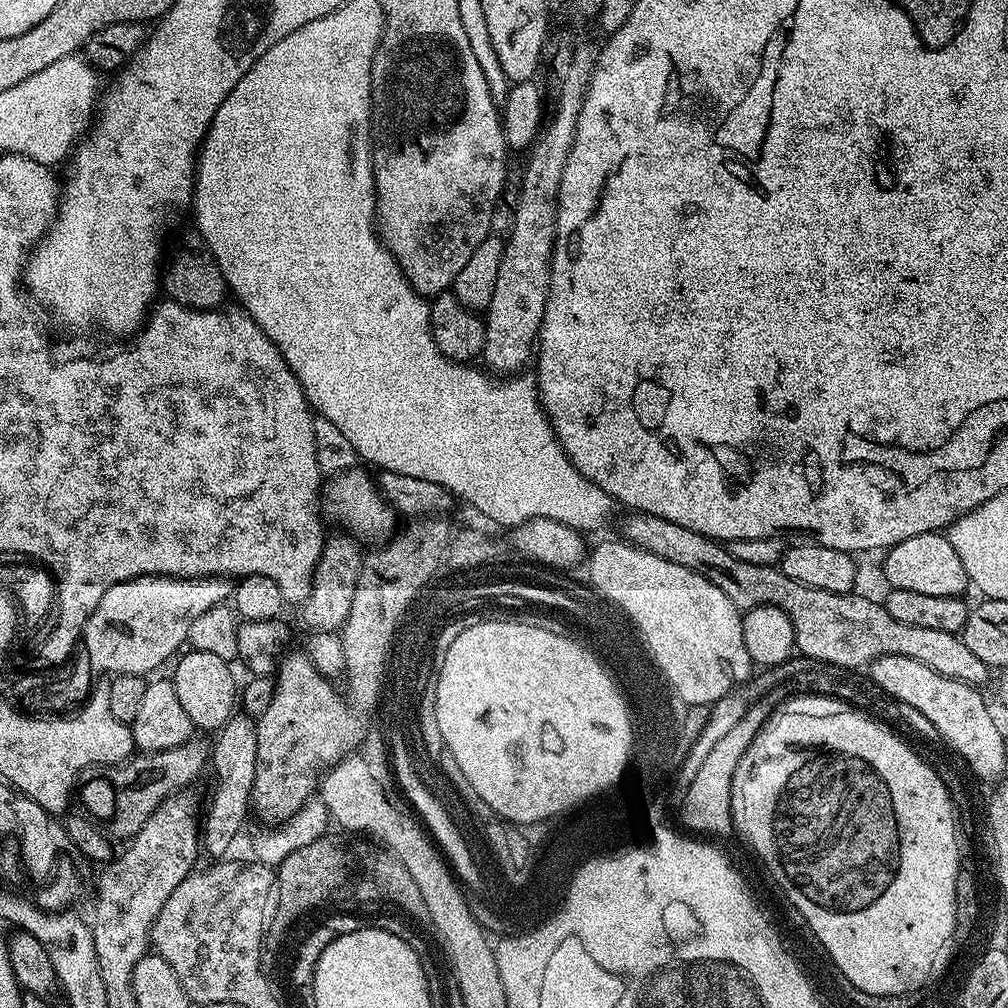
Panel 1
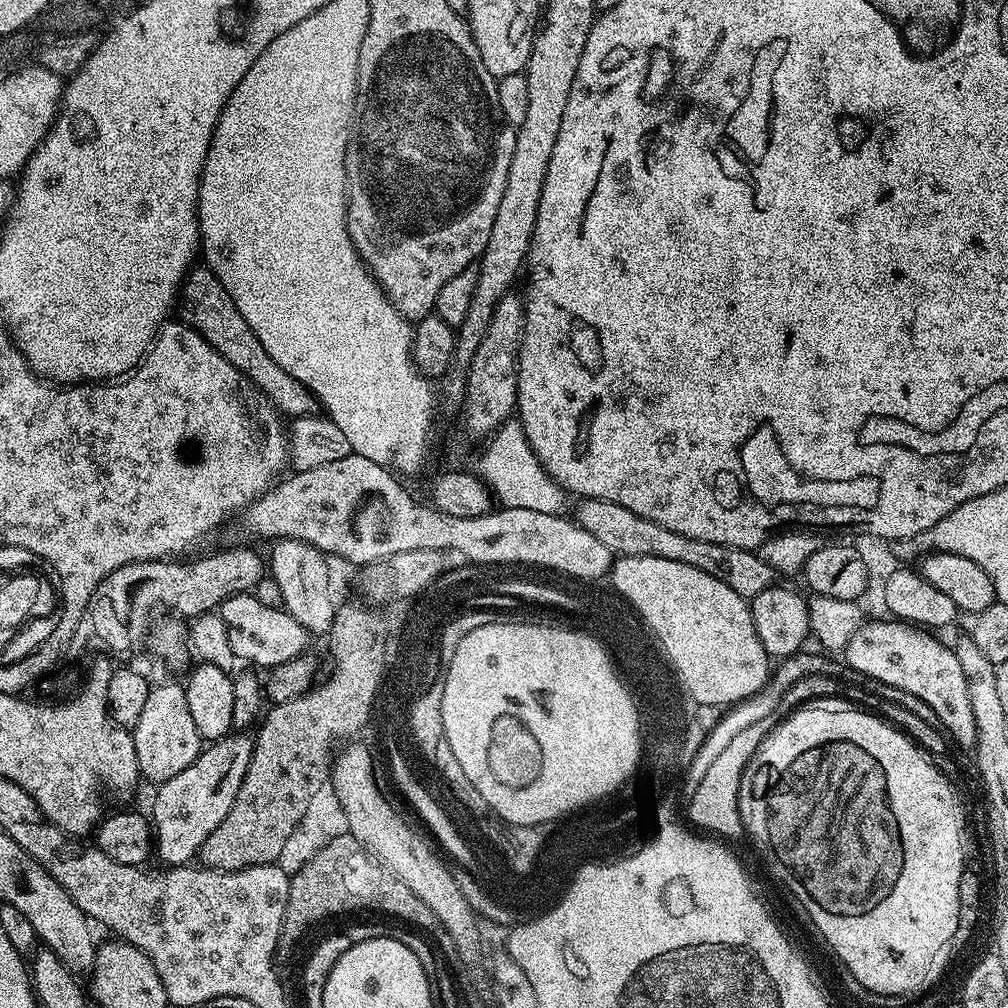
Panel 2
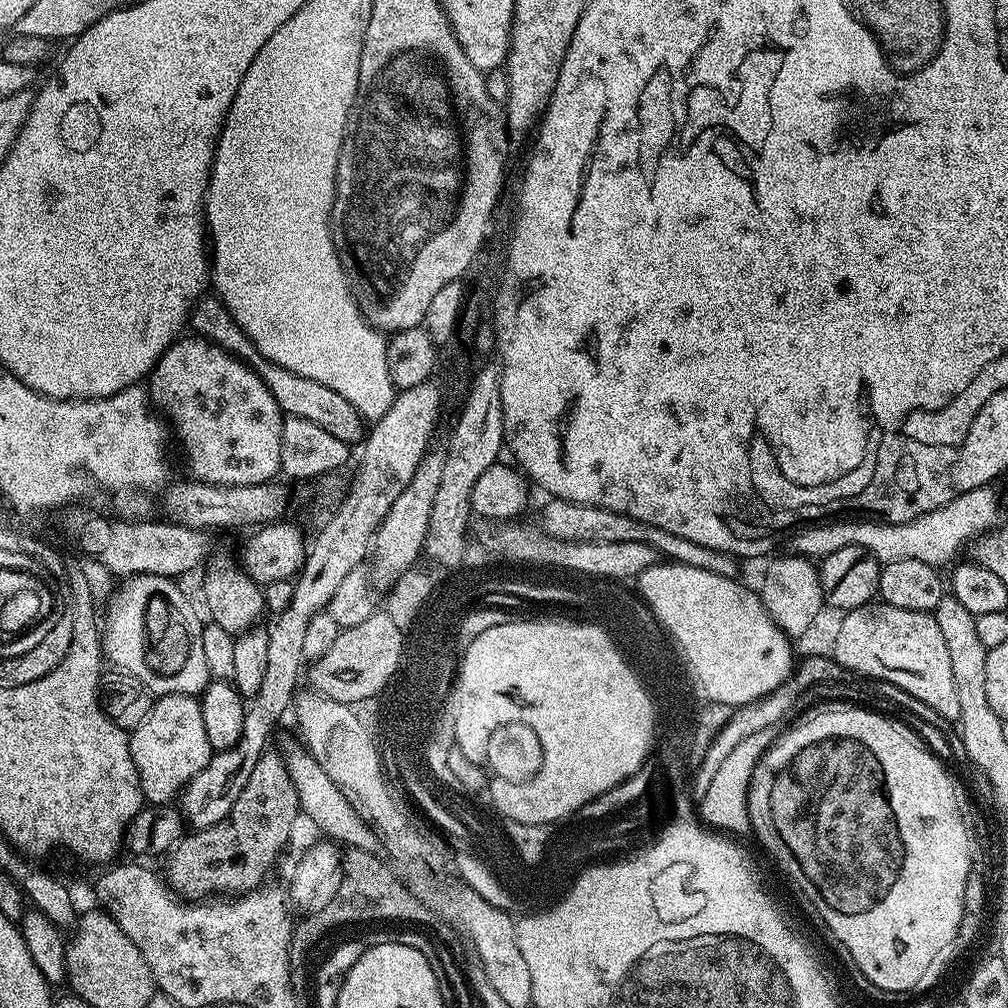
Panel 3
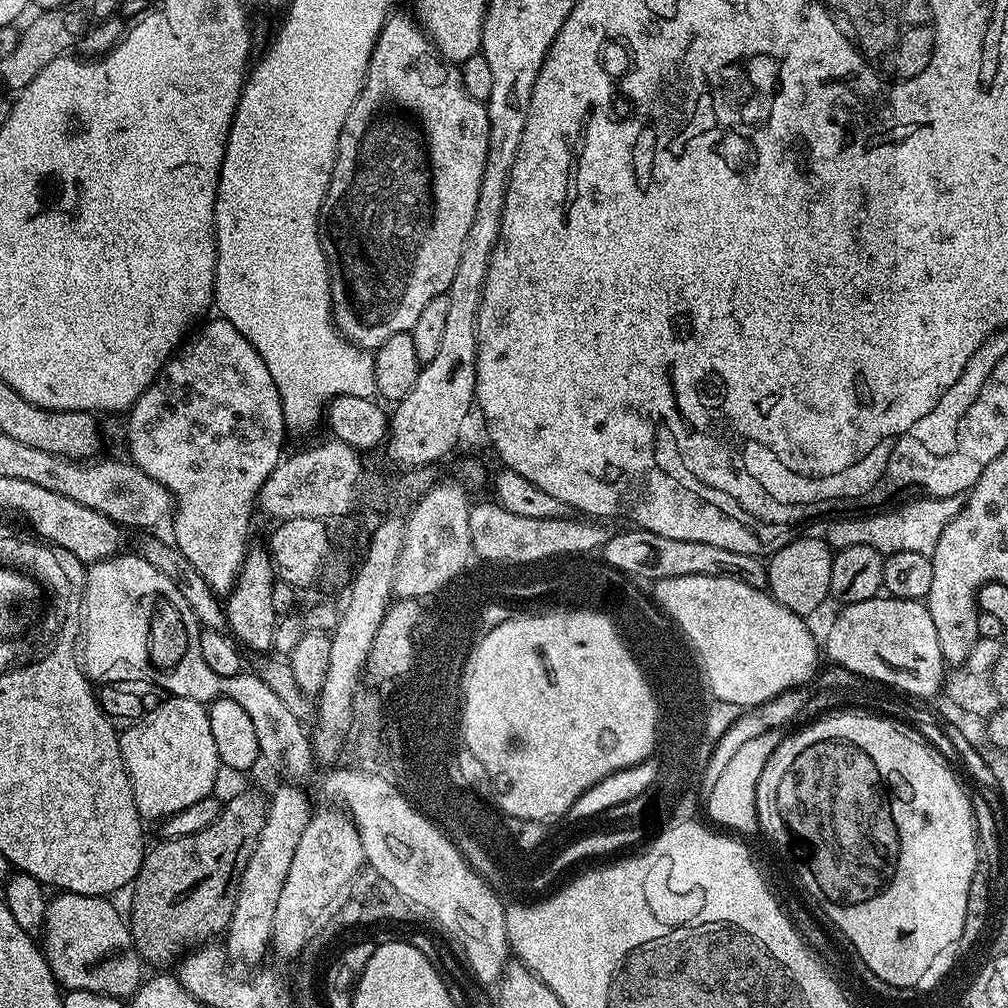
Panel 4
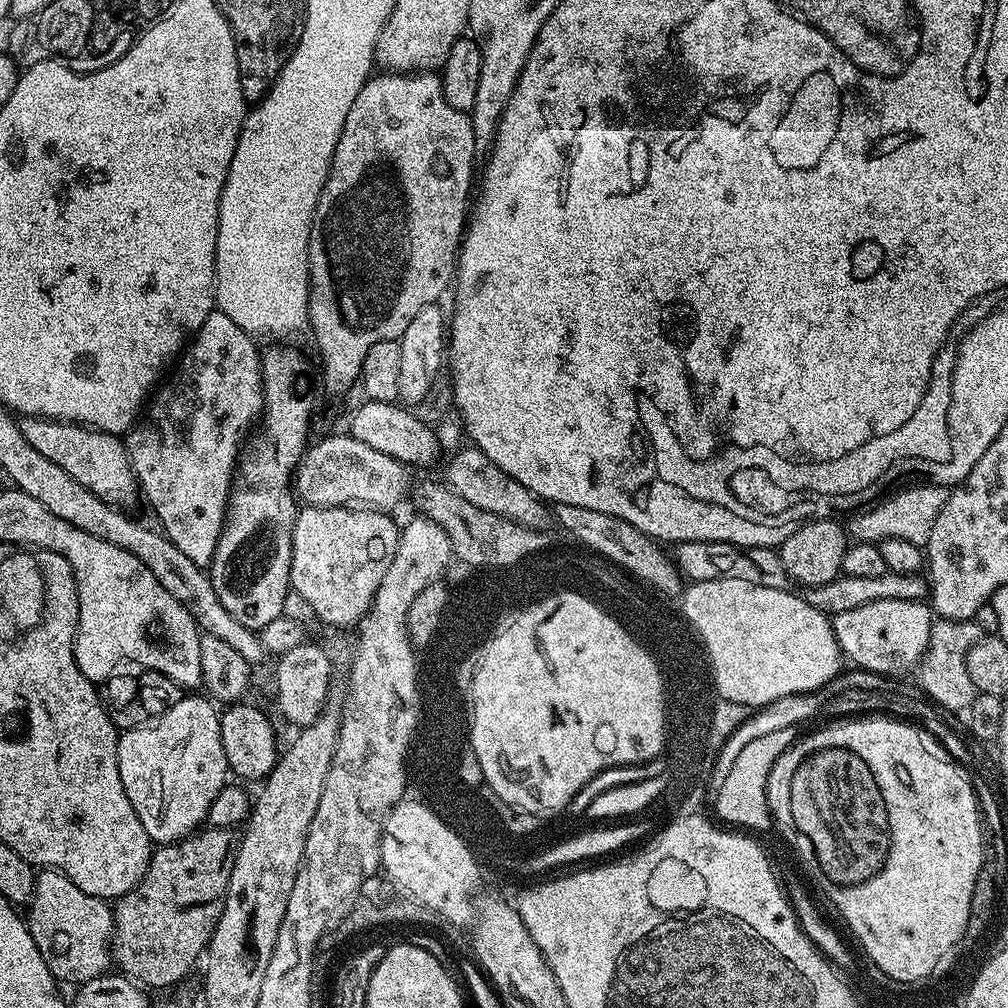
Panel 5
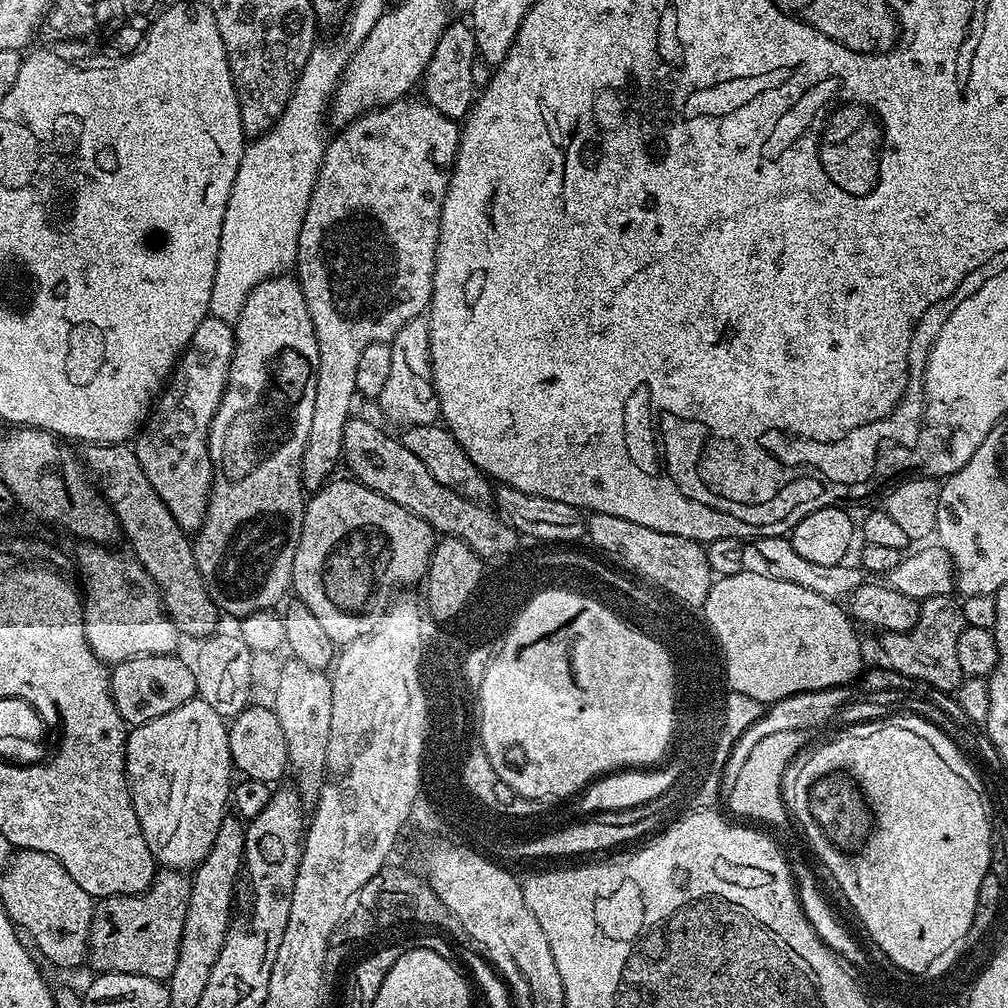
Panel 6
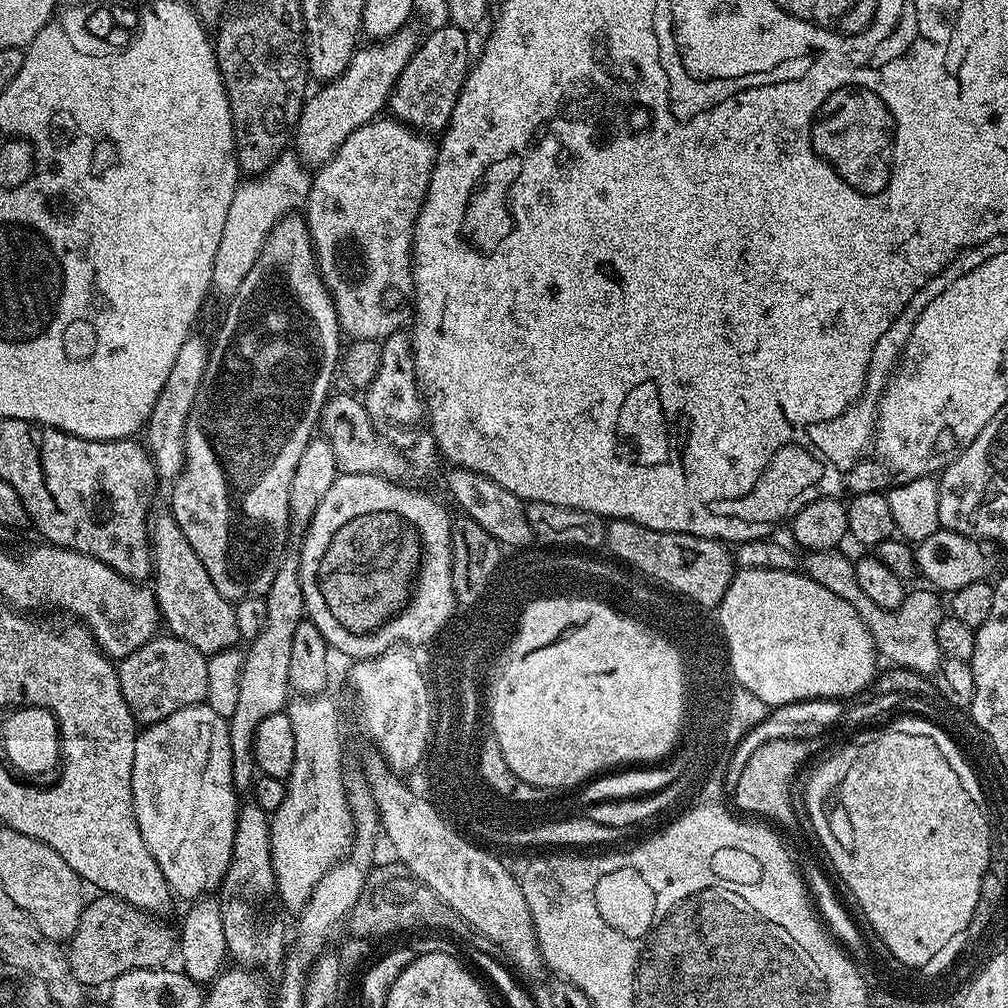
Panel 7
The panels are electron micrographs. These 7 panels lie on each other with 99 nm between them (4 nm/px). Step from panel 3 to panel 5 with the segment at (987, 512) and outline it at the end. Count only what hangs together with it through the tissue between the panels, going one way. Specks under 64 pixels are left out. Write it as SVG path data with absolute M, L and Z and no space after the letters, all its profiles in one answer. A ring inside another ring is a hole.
M920 482L915 486L917 488L901 487L887 498L881 499L875 506L853 515L846 524L849 537L861 544L879 545L880 541L886 538L902 538L905 542L927 545L930 530L934 530L934 518L938 518L942 506L946 506L948 501L949 489L927 482Z

